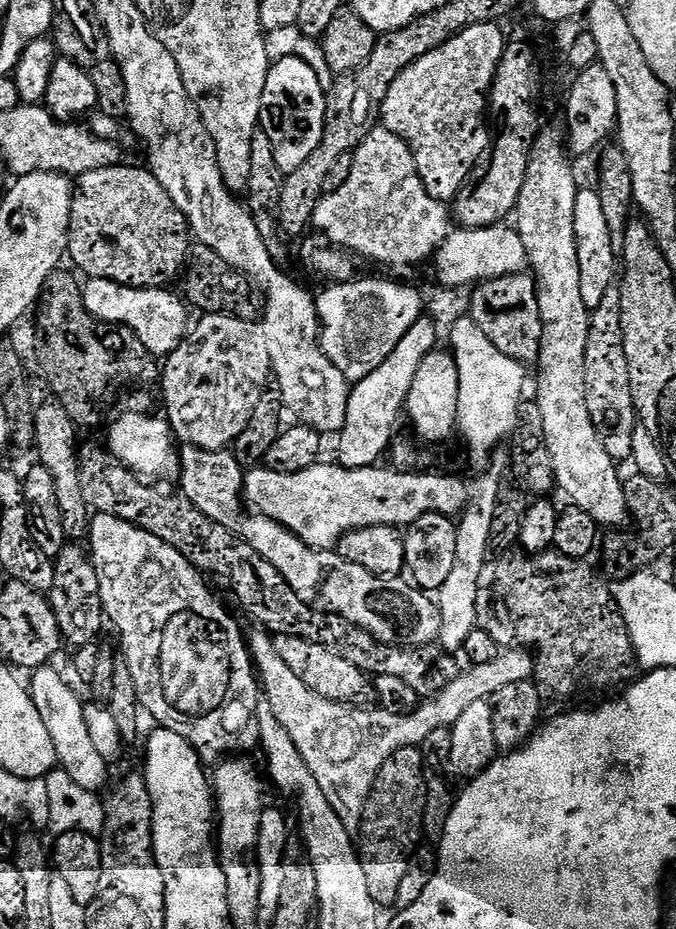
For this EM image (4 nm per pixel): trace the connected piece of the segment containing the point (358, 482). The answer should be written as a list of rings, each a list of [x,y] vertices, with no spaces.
[[[315,462],[309,468],[298,470],[297,473],[278,473],[265,466],[256,466],[245,471],[243,497],[259,515],[269,516],[284,528],[289,528],[296,536],[300,532],[340,532],[345,536],[347,532],[370,526],[407,525],[410,520],[408,476],[404,473],[407,471],[391,472],[388,468],[380,467],[344,468],[337,462]]]

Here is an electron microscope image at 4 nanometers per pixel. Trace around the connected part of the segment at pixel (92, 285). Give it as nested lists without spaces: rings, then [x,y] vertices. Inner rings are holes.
[[[85,279],[82,284],[84,305],[90,314],[97,316],[106,324],[128,328],[136,336],[141,349],[149,357],[167,357],[184,339],[190,328],[189,309],[185,301],[175,292],[167,292],[164,286],[150,288],[131,288],[109,280]]]

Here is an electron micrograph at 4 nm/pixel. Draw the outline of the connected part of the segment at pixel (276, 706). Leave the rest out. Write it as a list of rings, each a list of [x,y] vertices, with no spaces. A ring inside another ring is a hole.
[[[513,648],[504,653],[497,653],[493,660],[486,664],[476,665],[465,669],[452,682],[449,682],[434,697],[425,699],[414,712],[390,712],[381,708],[375,710],[362,710],[359,707],[334,703],[333,700],[324,699],[318,694],[314,694],[302,682],[300,678],[281,659],[271,657],[270,664],[262,668],[262,684],[268,697],[274,701],[269,701],[268,707],[283,729],[286,729],[291,736],[291,740],[298,748],[303,761],[306,762],[310,774],[314,774],[318,788],[322,790],[323,796],[330,806],[342,819],[343,826],[349,834],[356,836],[360,833],[363,824],[363,814],[365,802],[372,790],[373,782],[379,774],[382,765],[388,761],[400,748],[421,747],[432,733],[440,728],[444,730],[454,726],[458,718],[462,716],[469,706],[478,701],[487,701],[498,690],[505,686],[527,683],[535,673],[535,659],[533,655],[524,648]]]

